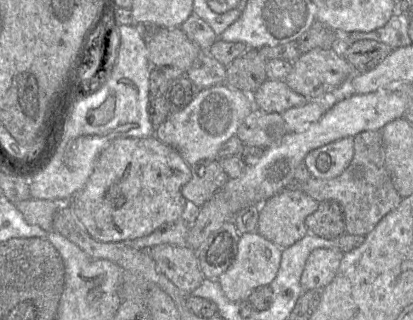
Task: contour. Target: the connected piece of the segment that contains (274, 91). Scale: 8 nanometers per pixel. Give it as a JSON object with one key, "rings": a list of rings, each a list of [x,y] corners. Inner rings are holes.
{"rings":[[[267,79],[250,95],[253,105],[264,112],[282,114],[284,111],[304,106],[309,99],[294,92],[284,81]]]}

